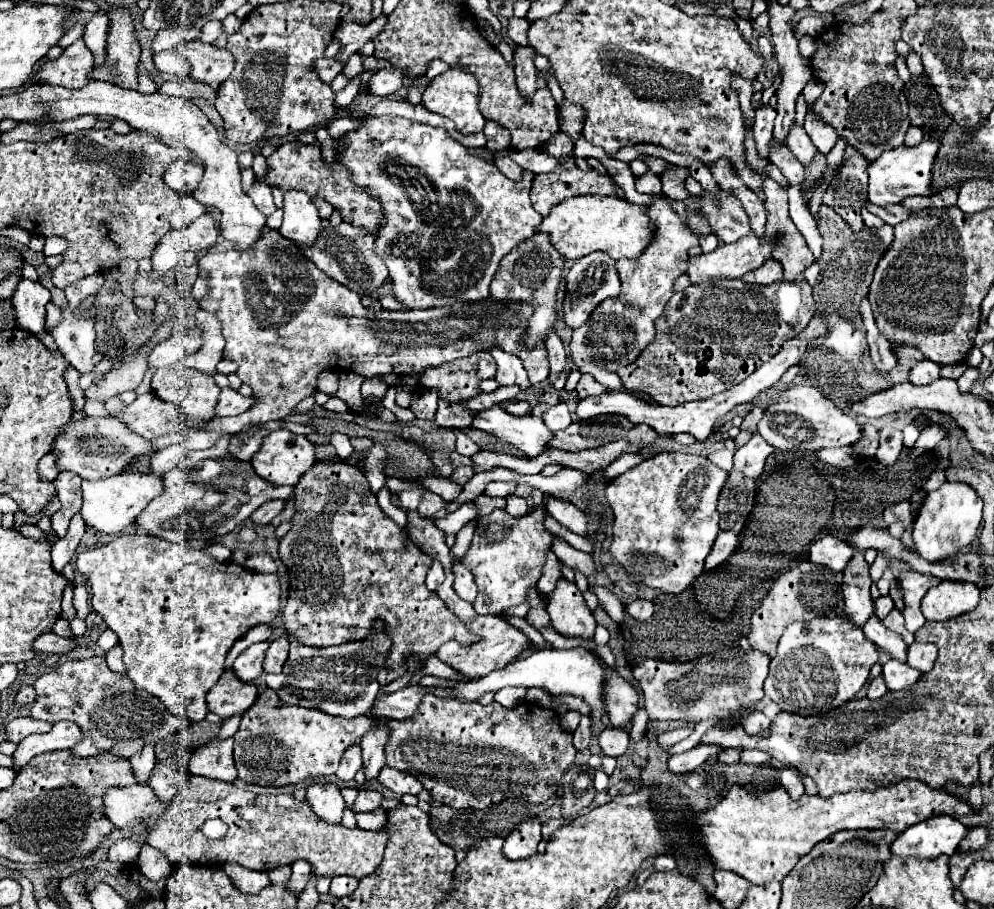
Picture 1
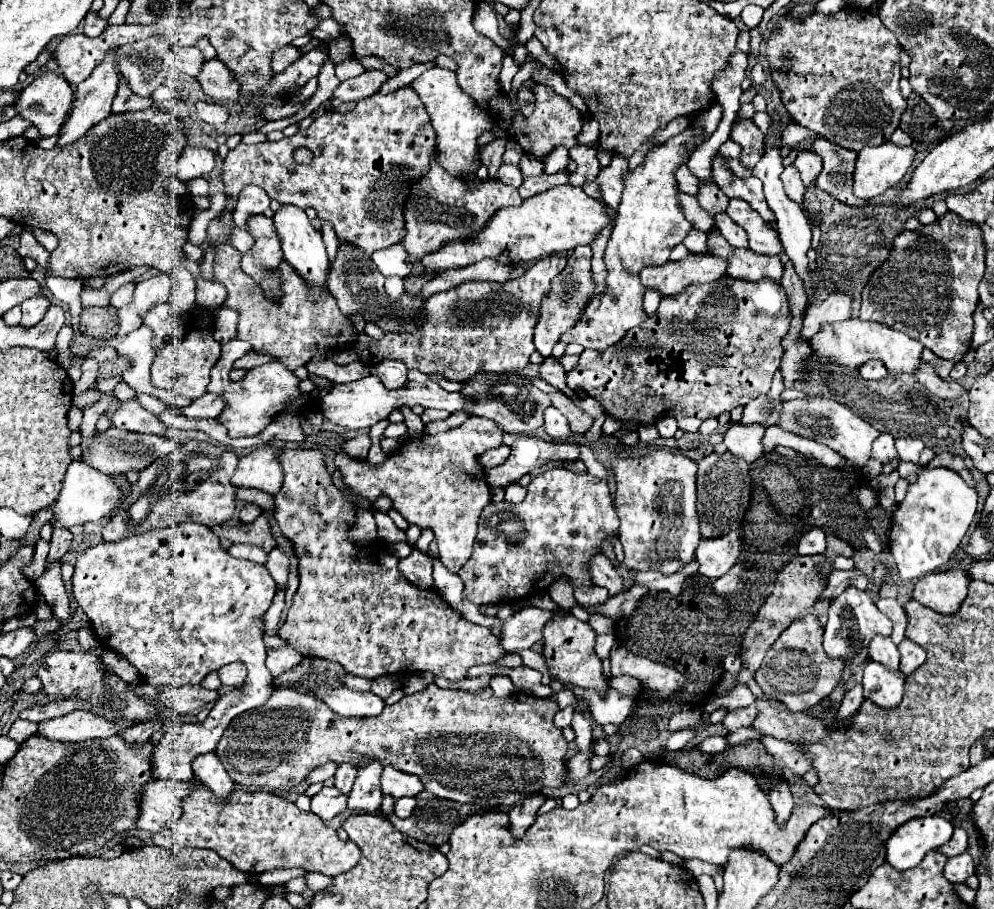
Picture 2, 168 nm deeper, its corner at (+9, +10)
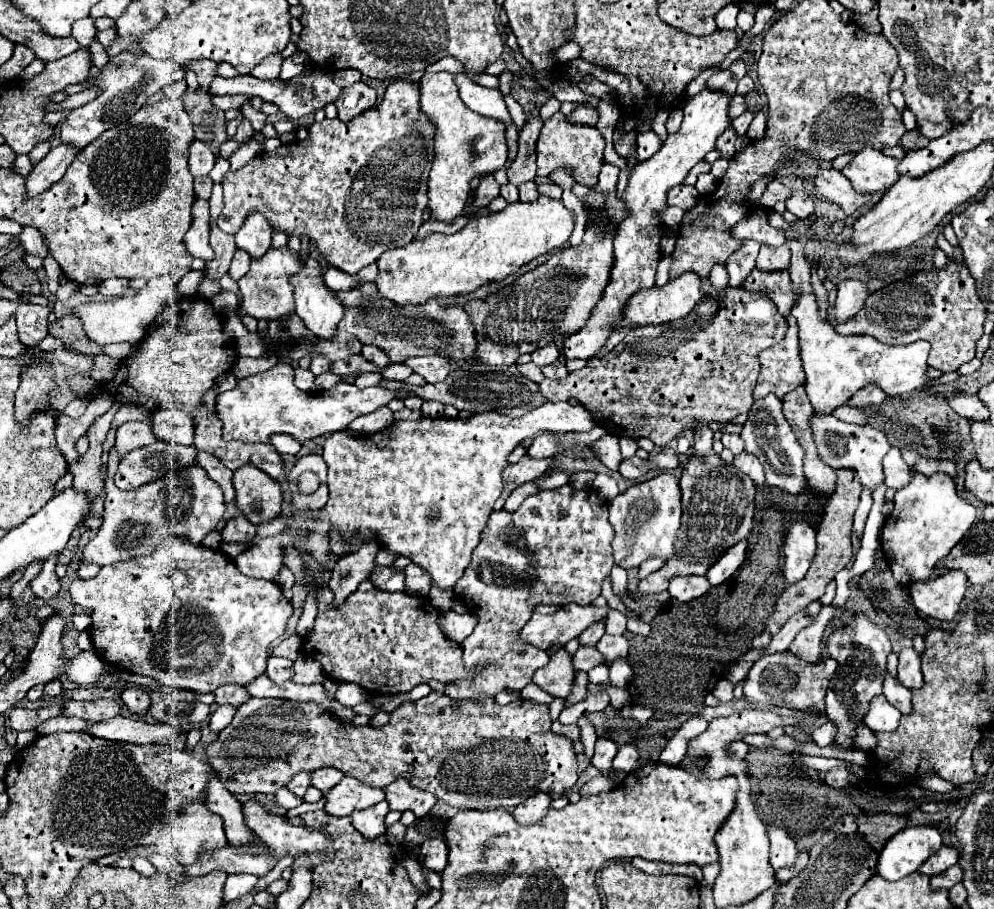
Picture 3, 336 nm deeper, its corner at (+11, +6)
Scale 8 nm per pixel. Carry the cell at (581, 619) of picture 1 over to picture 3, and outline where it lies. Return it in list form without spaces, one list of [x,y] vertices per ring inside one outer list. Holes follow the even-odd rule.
[[[559,648],[547,666],[543,666],[541,670],[537,670],[533,682],[537,686],[541,686],[545,692],[549,692],[551,696],[561,696],[567,698],[575,686],[575,678],[577,678],[577,670],[573,666],[573,656],[565,650]]]

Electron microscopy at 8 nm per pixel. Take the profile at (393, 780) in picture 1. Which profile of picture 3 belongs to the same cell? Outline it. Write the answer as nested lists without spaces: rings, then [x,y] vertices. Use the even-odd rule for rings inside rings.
[[[397,778],[395,782],[391,782],[385,788],[385,798],[389,800],[391,810],[399,810],[399,812],[413,810],[415,816],[419,818],[429,814],[433,804],[437,802],[437,798],[431,792],[411,786],[411,782],[405,778]]]

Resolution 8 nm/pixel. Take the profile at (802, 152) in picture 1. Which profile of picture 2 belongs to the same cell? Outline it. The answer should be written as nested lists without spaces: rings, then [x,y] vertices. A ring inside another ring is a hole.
[[[799,152],[795,158],[795,168],[799,170],[805,186],[811,186],[817,182],[817,174],[821,172],[823,162],[815,152]]]

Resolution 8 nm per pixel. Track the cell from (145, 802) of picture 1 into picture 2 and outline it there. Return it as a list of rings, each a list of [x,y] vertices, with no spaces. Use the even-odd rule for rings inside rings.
[[[195,778],[191,782],[155,780],[151,784],[145,784],[137,826],[151,834],[163,832],[167,824],[175,822],[179,810],[183,810],[181,808],[183,798],[187,798],[195,788],[201,788]]]

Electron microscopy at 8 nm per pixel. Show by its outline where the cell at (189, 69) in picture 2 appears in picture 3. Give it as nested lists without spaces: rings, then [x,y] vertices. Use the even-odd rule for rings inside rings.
[[[191,60],[185,64],[189,70],[193,70],[197,74],[197,82],[203,90],[209,90],[209,82],[213,80],[213,76],[217,74],[217,62],[215,60]]]

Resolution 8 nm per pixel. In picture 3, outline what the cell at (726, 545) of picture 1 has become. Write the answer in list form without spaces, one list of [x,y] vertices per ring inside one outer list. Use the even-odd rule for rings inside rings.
[[[741,540],[739,544],[731,546],[719,560],[715,560],[715,562],[709,566],[705,578],[707,578],[713,586],[723,584],[723,582],[732,578],[735,572],[737,572],[737,568],[739,568],[739,566],[743,564],[743,560],[745,560],[745,550],[747,550],[747,540]]]

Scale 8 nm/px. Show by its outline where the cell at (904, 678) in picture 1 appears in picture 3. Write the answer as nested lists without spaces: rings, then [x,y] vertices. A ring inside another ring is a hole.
[[[879,694],[869,702],[869,712],[863,722],[873,732],[893,732],[899,726],[899,718],[901,712],[883,694]]]

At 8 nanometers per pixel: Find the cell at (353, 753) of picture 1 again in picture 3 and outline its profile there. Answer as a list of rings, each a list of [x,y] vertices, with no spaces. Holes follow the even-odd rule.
[[[301,772],[301,774],[297,774],[297,778],[293,778],[293,782],[289,784],[289,790],[295,796],[305,796],[309,786],[311,786],[311,776],[307,772]]]

